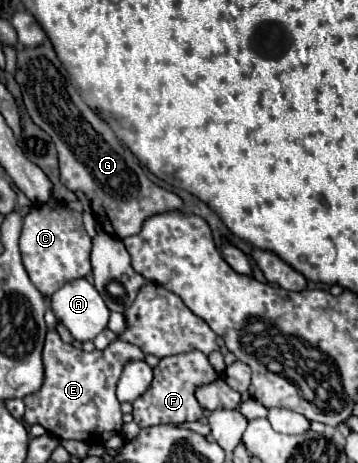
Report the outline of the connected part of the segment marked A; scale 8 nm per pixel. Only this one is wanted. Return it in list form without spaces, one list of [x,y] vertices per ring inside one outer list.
[[[76,279],[52,295],[54,315],[68,327],[76,341],[92,341],[108,325],[108,307],[96,287],[86,279]]]

